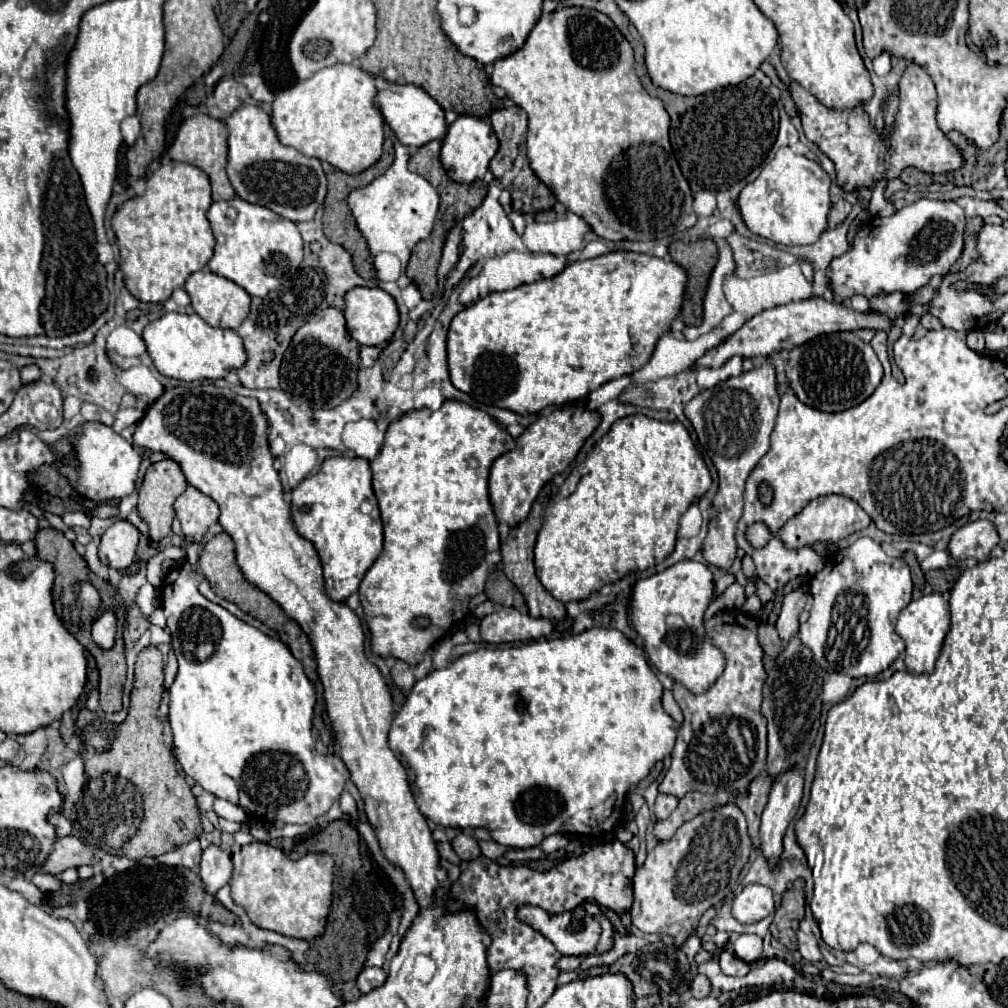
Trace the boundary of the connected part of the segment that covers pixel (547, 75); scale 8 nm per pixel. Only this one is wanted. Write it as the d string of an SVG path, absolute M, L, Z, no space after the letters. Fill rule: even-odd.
M565 7L559 11L553 11L549 15L543 15L537 25L533 27L533 31L529 33L525 45L515 51L513 55L499 59L493 65L493 73L491 73L491 83L503 87L507 91L507 95L511 97L511 101L519 107L523 107L529 115L529 131L527 131L527 157L529 157L529 165L535 171L537 179L541 183L545 183L555 199L559 203L563 203L569 211L573 211L575 215L579 215L591 229L595 235L603 237L603 239L611 239L611 241L621 241L621 239L629 239L629 241L651 241L651 239L663 239L669 235L675 235L679 231L685 231L689 227L695 225L697 215L693 211L693 197L691 197L691 189L687 179L681 175L679 163L673 155L671 143L669 143L669 115L665 111L665 105L661 99L651 97L639 77L635 75L635 67L633 67L633 49L629 45L629 41L621 35L621 31L615 27L615 23L595 11L595 9L585 9L585 7Z

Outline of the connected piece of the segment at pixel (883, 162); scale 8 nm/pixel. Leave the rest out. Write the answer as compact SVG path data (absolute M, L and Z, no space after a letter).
M909 65L909 83L905 81L901 83L901 87L905 89L901 89L899 95L897 123L891 133L891 143L887 147L881 135L871 127L863 107L851 109L849 113L831 111L823 107L809 91L799 87L799 83L789 83L789 91L793 101L797 103L807 139L817 143L819 149L835 163L837 181L843 189L873 187L875 181L881 177L899 177L905 167L917 167L927 173L945 173L963 165L963 157L957 147L937 127L937 91L927 71L919 65Z

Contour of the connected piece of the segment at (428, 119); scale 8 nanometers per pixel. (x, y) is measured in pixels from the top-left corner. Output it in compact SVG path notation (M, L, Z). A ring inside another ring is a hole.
M391 83L387 89L377 93L377 107L381 109L387 125L395 131L399 141L407 147L421 147L433 139L443 139L447 133L447 119L443 107L417 85Z

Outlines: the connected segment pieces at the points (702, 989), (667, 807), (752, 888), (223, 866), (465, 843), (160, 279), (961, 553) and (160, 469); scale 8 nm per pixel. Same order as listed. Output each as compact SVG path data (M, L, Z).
M695 975L693 977L693 983L691 983L691 993L693 997L707 997L711 993L711 983L705 975Z
M659 793L657 801L655 801L655 807L653 807L653 813L655 813L657 819L667 819L675 807L677 807L677 799L673 795Z
M749 883L733 897L731 913L739 923L755 923L773 911L773 893L765 885Z
M209 845L201 855L201 879L207 893L215 895L225 883L229 883L233 873L233 863L227 851L217 845Z
M457 833L457 837L451 841L455 853L463 859L463 861L471 861L471 859L477 859L481 855L481 849L479 849L479 843L477 839L465 835L465 833Z
M165 161L147 179L147 193L125 201L117 209L117 213L111 219L111 227L117 235L117 243L123 259L121 269L125 273L125 285L135 293L137 299L143 299L145 303L163 303L171 297L175 289L185 285L191 273L201 271L209 263L215 247L215 237L207 221L207 211L211 203L213 203L211 183L203 169L189 163Z
M979 519L957 529L949 543L949 553L955 559L975 557L977 561L985 561L991 549L999 543L999 533L993 521Z
M163 459L159 463L151 463L147 467L147 473L143 477L143 485L139 489L139 503L137 503L137 511L139 515L147 521L149 525L149 535L151 535L151 541L159 541L163 537L167 537L171 533L171 523L173 523L173 517L175 517L175 511L173 511L173 501L185 491L187 487L187 481L185 481L185 475L179 467L179 463L175 463L173 459Z

